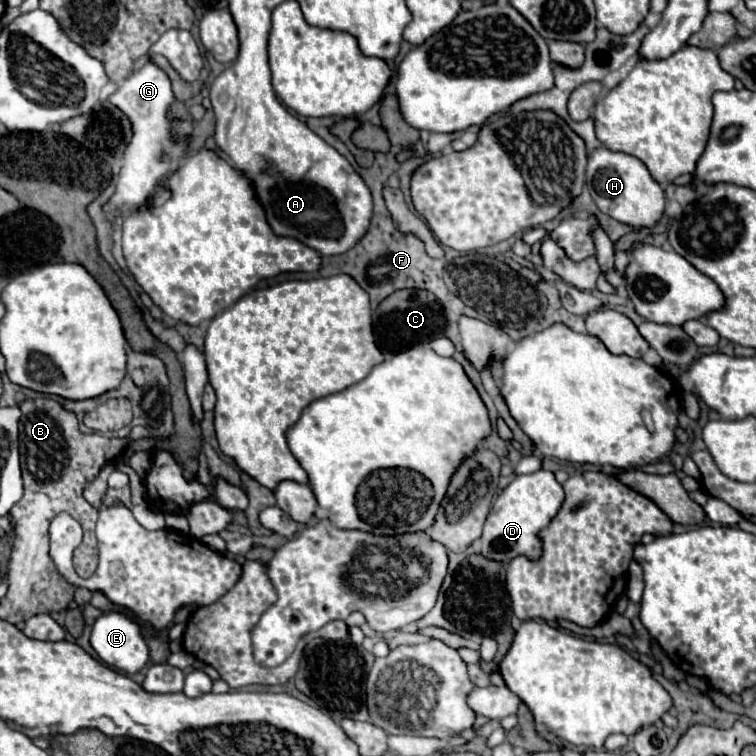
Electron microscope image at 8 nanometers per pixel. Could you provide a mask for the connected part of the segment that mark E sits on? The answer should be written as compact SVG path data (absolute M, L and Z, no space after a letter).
M107 612L95 620L93 632L91 632L91 646L95 648L95 652L105 664L117 670L123 670L127 674L135 674L143 670L149 662L149 646L141 636L139 624L121 612Z

